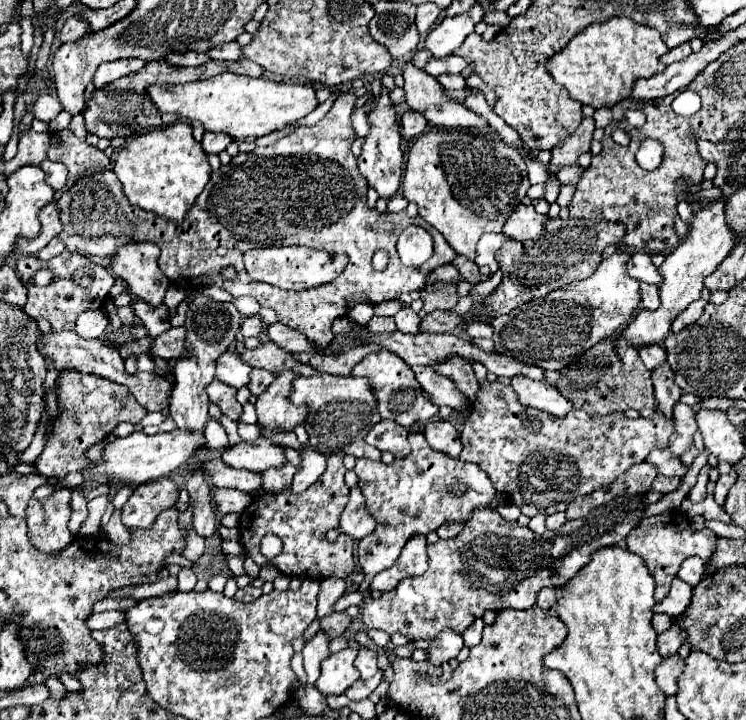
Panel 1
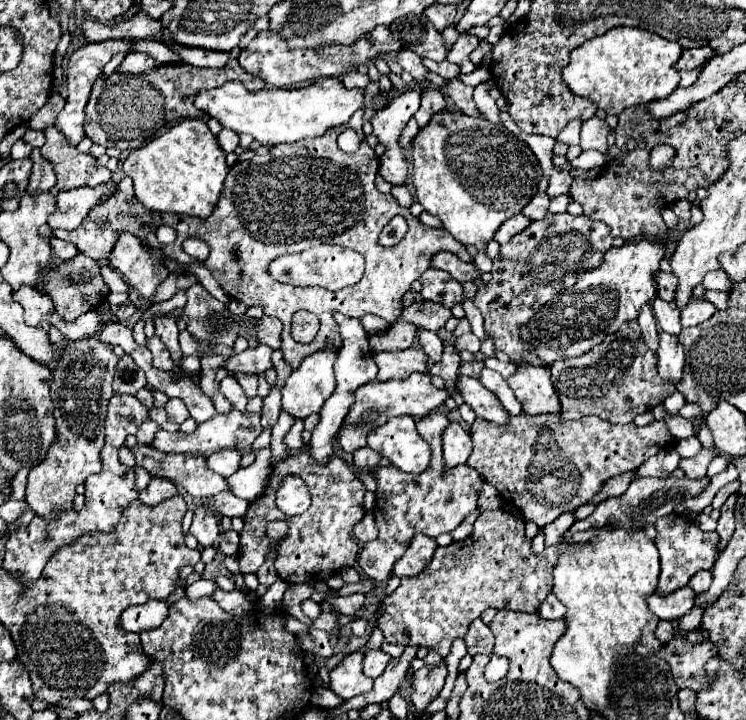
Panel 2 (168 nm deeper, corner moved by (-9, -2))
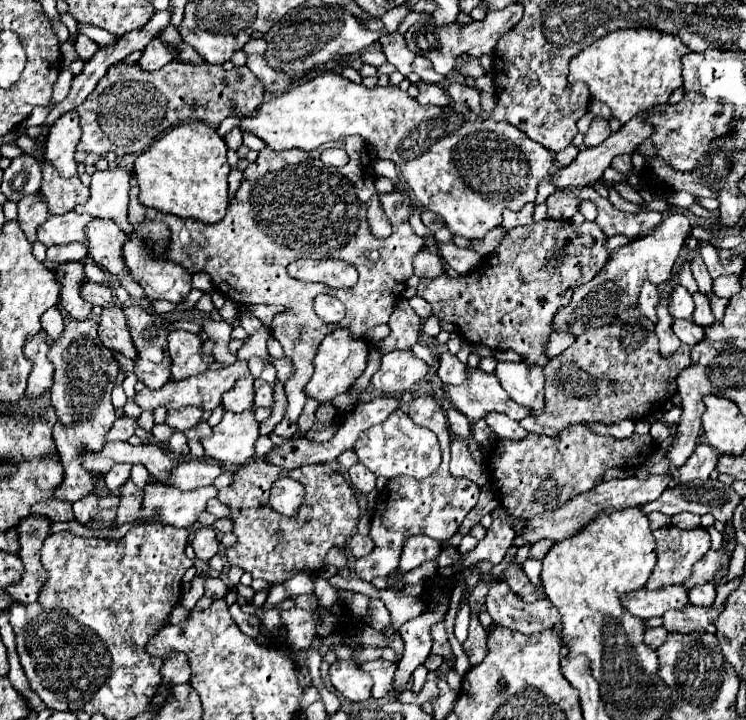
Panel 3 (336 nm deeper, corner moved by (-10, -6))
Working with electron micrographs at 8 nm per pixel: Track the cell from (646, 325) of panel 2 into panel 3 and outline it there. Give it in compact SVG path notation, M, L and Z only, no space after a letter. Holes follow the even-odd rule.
M646 281L646 283L642 285L642 291L640 291L638 309L640 309L640 313L642 313L646 319L650 319L652 323L658 319L658 317L656 317L656 305L658 305L658 301L660 301L660 291Z

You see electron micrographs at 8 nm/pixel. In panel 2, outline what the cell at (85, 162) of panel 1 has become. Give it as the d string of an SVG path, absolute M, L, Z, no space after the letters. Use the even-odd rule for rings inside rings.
M47 127L45 145L41 147L43 159L47 159L57 175L59 191L75 187L97 187L111 179L107 167L95 167L95 159L87 153L79 153L73 145L67 145L65 137L55 127Z

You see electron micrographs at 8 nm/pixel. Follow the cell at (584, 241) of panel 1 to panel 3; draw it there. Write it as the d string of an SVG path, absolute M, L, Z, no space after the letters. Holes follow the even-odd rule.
M542 219L532 225L514 227L512 231L508 231L500 247L482 259L482 265L478 265L474 273L460 279L452 279L448 275L440 275L436 279L420 279L418 295L432 305L438 319L454 323L468 343L482 343L502 351L512 349L522 357L522 363L544 367L546 361L550 361L550 357L546 355L546 347L552 317L562 305L568 305L576 287L592 281L594 275L604 267L608 259L606 239L606 233L602 233L602 229L594 221L576 225L574 221Z

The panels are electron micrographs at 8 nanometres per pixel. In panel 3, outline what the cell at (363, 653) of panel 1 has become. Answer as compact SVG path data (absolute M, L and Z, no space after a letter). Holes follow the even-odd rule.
M378 659L378 661L364 661L360 667L364 671L368 671L372 675L372 679L374 679L372 697L378 699L378 697L388 695L390 683L392 683L392 677L394 677L394 671L396 671L396 665L386 661L386 659Z

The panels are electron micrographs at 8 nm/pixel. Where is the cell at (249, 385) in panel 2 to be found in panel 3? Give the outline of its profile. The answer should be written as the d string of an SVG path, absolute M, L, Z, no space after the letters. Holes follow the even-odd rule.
M256 379L254 381L254 405L256 407L272 407L272 403L274 403L272 385L262 379Z

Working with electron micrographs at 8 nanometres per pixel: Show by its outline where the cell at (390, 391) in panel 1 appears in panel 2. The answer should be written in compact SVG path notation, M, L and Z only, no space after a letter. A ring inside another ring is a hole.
M409 347L405 351L391 351L391 353L377 353L375 363L379 367L377 379L405 379L411 373L425 373L427 371L427 355L423 349Z

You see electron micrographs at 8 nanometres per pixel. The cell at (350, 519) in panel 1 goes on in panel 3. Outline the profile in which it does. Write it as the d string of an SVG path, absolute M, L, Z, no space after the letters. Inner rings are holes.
M354 533L348 541L348 547L352 551L354 557L362 557L362 555L368 555L372 549L374 549L374 541L370 535L360 535L360 533Z

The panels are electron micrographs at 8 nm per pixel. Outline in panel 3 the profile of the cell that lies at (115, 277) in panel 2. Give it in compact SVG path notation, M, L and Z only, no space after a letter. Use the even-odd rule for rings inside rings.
M86 261L84 263L84 271L86 271L86 277L90 279L90 281L94 281L94 283L98 283L98 285L106 285L108 283L108 279L106 279L106 273L98 267L98 265L94 265L94 261Z

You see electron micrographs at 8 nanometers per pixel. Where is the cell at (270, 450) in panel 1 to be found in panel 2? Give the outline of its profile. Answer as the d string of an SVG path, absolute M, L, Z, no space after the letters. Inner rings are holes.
M235 449L217 451L207 457L207 469L211 469L213 473L217 473L221 477L229 477L239 469L239 459L241 459L241 453L237 453Z

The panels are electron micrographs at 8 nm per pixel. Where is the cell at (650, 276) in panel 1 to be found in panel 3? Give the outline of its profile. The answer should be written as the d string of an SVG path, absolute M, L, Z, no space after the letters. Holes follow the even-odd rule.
M682 285L672 287L670 299L668 299L668 311L670 311L672 317L692 319L694 301L692 301L692 295L686 291L686 287L682 287Z

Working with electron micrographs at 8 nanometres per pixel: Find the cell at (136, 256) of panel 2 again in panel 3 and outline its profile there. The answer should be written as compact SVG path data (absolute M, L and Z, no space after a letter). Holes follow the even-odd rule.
M94 219L86 227L88 235L88 253L98 267L106 269L112 275L120 275L126 269L122 261L122 245L126 245L126 233L110 219Z

